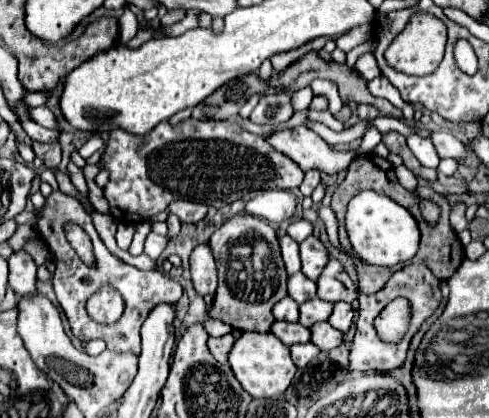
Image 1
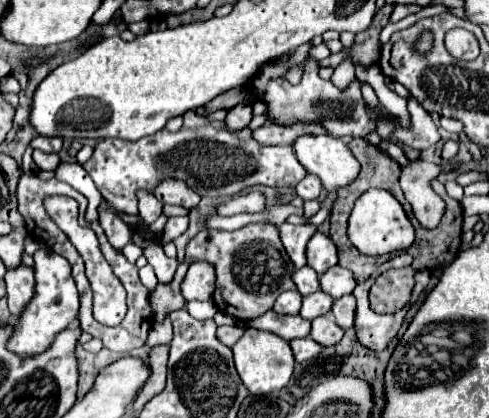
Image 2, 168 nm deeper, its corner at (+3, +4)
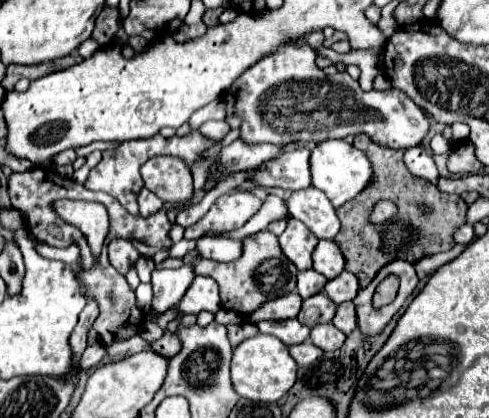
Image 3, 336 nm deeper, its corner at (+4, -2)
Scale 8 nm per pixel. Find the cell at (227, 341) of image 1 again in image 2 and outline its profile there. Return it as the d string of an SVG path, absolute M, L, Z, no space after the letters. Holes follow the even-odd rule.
M232 324L232 326L218 326L218 338L226 346L234 346L234 342L244 334L244 326Z

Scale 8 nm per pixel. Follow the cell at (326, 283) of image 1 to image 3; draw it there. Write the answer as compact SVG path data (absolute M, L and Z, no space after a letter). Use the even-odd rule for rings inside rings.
M343 272L341 276L329 280L325 284L325 294L335 302L335 304L343 304L347 300L353 300L355 294L359 290L359 282L351 272Z

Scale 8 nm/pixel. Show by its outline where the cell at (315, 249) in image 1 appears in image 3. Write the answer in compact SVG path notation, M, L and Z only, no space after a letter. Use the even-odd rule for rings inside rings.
M319 240L313 250L313 270L323 274L325 278L335 278L343 272L345 258L333 240Z

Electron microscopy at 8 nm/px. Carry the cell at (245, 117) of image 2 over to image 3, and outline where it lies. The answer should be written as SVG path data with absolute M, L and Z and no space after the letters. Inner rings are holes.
M221 120L221 122L205 122L201 128L199 128L199 132L203 134L203 136L207 136L207 138L211 138L211 140L223 140L227 134L229 134L229 124L225 122L225 120Z

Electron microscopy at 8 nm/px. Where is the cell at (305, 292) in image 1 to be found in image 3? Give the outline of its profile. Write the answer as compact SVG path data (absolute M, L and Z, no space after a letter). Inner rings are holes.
M309 268L305 272L299 272L299 276L297 276L297 292L305 300L305 298L321 292L323 286L325 286L325 282L327 282L325 276L321 276L319 272L315 272L315 270Z

